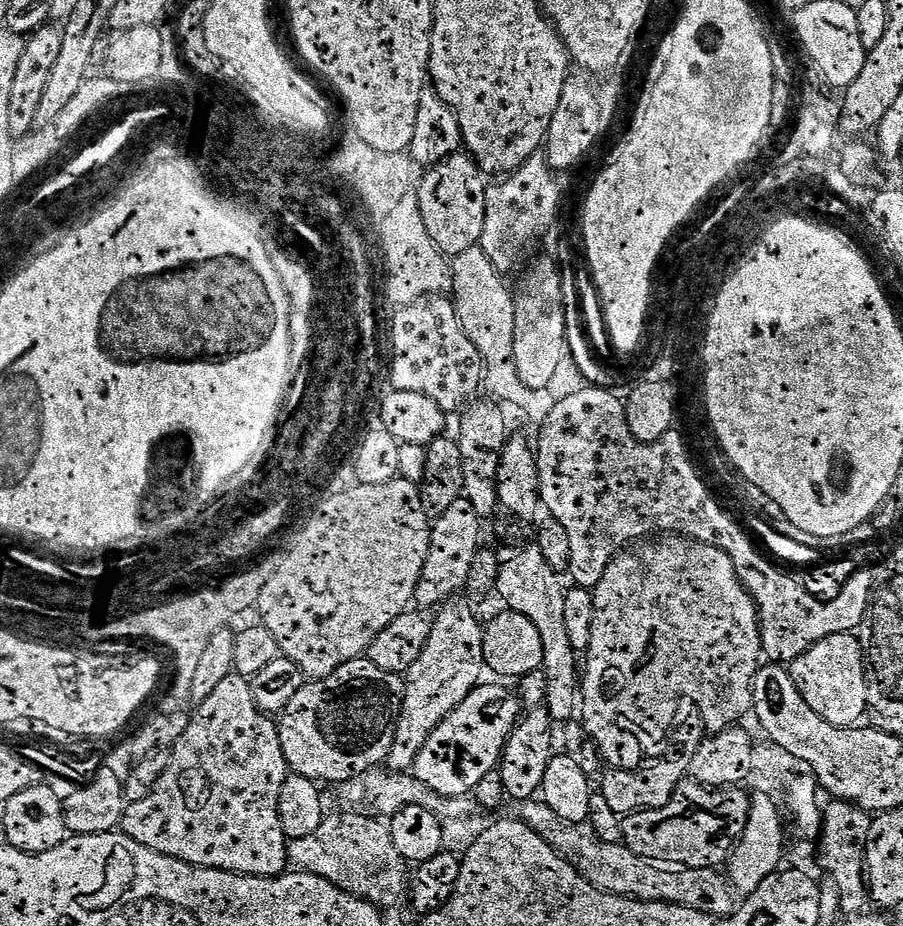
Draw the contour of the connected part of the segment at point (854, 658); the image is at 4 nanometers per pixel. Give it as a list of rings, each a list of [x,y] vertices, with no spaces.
[[[843,632],[830,638],[822,638],[806,654],[802,654],[792,665],[792,680],[798,686],[802,698],[810,710],[826,722],[842,730],[859,725],[864,711],[870,708],[870,681],[866,671],[866,651],[855,640],[855,635]]]

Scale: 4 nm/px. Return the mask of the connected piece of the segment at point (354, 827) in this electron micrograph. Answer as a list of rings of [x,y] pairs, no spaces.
[[[360,810],[352,813],[338,811],[332,816],[325,816],[318,830],[305,831],[303,835],[301,840],[293,839],[288,845],[289,861],[299,871],[312,872],[316,876],[326,878],[344,892],[362,898],[381,910],[392,908],[396,903],[404,900],[403,888],[410,884],[410,868],[397,847],[394,846],[389,825],[383,819],[372,814],[365,814]]]

